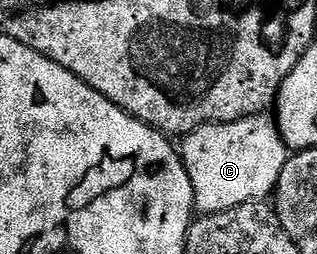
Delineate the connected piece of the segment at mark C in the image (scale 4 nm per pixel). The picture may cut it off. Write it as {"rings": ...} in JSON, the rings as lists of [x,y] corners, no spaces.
{"rings":[[[267,113],[254,118],[243,118],[237,122],[217,122],[210,126],[200,126],[183,139],[182,157],[184,166],[196,193],[195,209],[201,215],[220,214],[247,202],[267,199],[275,191],[290,157],[290,147],[280,132],[279,125]]]}

